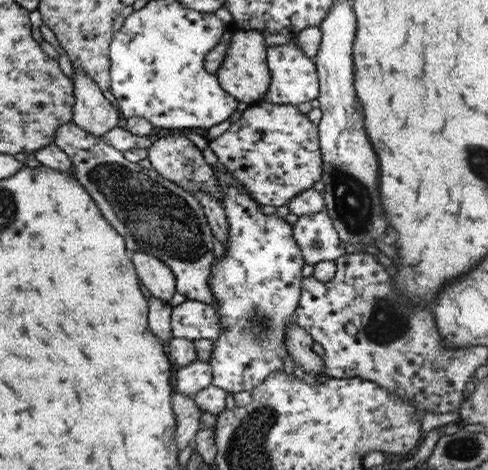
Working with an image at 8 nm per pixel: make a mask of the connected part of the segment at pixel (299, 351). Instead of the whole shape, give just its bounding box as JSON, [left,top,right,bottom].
[285,322,329,380]

